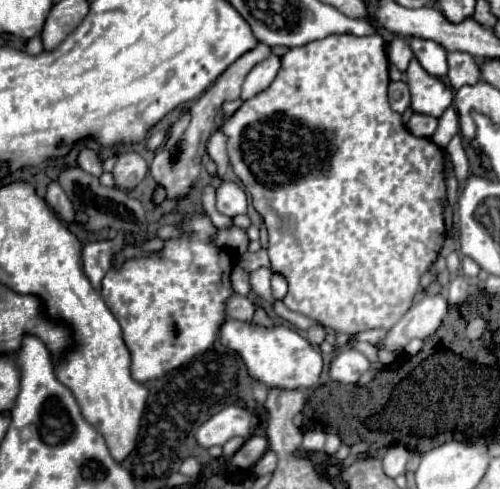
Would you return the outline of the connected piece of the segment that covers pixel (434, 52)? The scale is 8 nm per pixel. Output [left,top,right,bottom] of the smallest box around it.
[409,37,447,77]

